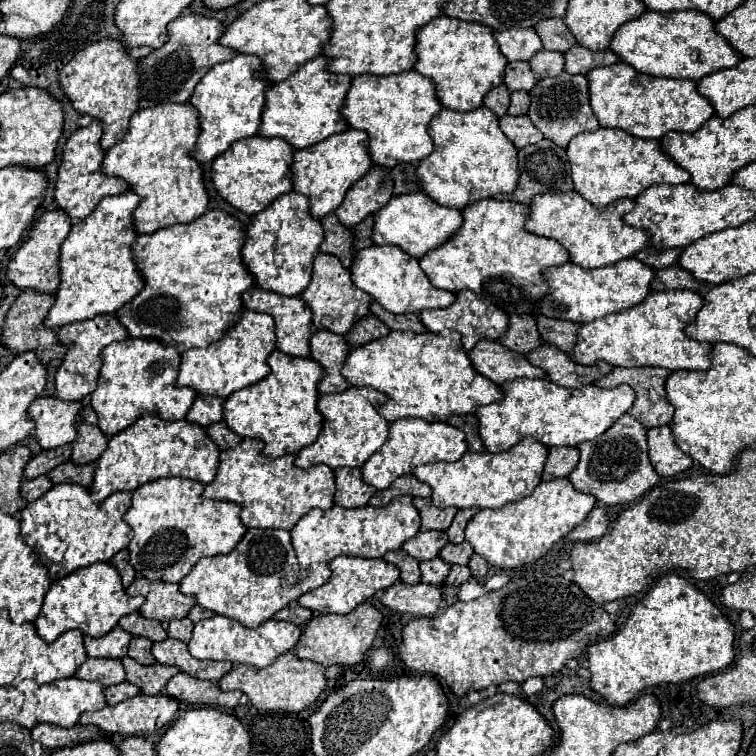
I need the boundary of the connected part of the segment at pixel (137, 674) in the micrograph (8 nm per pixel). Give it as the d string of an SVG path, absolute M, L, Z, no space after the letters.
M130 656L122 658L122 666L126 672L126 682L136 684L142 694L160 694L168 682L168 678L176 676L180 668L176 666L164 666L164 664L150 664L150 666L140 666L136 660Z

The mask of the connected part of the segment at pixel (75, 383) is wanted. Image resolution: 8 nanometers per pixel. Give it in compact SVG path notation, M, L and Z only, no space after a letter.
M102 314L92 320L66 324L58 328L56 336L62 342L62 346L66 346L66 354L56 372L56 394L54 396L64 402L80 402L96 390L96 382L100 374L100 352L116 340L126 340L128 332L124 330L124 326L118 322L114 314Z

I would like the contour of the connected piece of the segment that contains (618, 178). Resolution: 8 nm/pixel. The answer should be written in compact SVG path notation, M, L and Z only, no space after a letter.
M598 128L594 132L578 134L570 140L566 154L574 190L596 208L604 208L616 198L636 198L654 184L684 184L690 180L690 174L684 168L678 168L678 164L660 150L658 140L636 138L624 130Z

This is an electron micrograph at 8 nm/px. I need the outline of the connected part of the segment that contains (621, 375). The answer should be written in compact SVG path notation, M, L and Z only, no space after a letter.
M614 368L610 374L598 378L594 384L600 388L628 384L636 392L636 400L628 414L632 414L644 428L666 426L672 422L672 404L664 396L664 382L668 378L664 368Z

